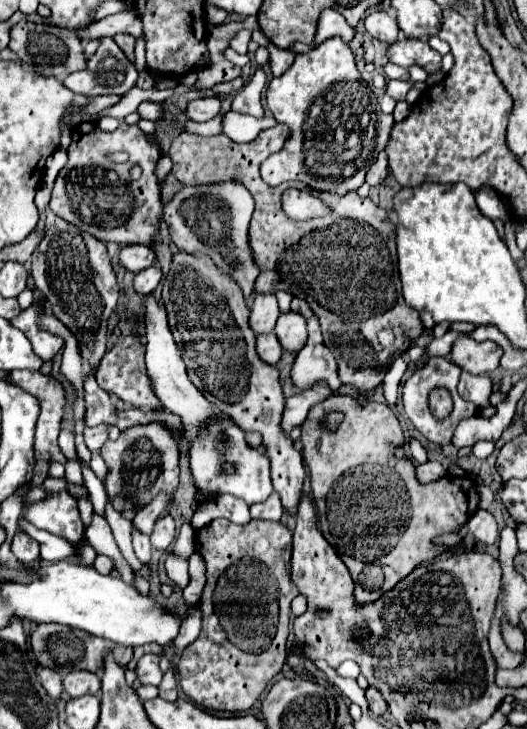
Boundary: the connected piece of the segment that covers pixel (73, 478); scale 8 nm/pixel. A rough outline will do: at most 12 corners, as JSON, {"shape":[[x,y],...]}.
{"shape":[[78,461],[66,463],[66,481],[84,487],[82,467]]}

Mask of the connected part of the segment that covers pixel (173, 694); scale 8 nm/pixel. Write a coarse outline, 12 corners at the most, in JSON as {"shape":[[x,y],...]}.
{"shape":[[168,669],[158,685],[160,697],[166,701],[178,699],[176,675]]}

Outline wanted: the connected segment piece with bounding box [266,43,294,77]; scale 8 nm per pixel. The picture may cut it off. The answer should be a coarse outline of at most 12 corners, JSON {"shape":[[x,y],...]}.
{"shape":[[266,45],[274,77],[292,65],[294,51]]}

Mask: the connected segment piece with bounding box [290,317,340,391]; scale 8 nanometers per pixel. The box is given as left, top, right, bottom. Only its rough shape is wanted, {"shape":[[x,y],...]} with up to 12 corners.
{"shape":[[316,317],[290,379],[300,391],[324,381],[340,389],[336,359]]}

